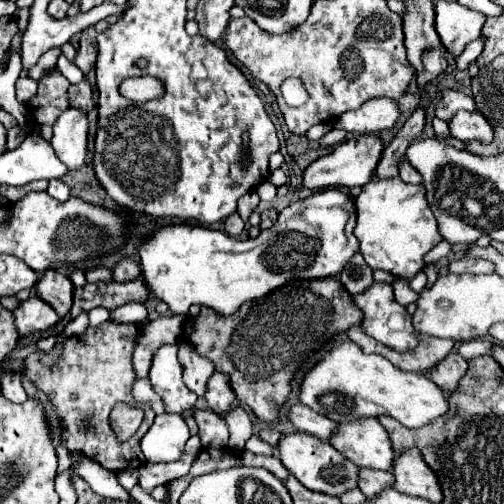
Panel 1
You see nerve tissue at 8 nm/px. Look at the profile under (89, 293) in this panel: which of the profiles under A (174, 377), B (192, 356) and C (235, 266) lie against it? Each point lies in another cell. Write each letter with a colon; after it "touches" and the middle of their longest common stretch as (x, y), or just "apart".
A: apart
B: apart
C: touches (147, 287)

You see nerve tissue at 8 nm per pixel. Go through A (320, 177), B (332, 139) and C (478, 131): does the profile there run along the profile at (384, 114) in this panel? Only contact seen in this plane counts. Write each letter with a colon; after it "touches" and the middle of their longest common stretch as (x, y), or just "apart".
A: touches (364, 134)
B: touches (341, 129)
C: apart

